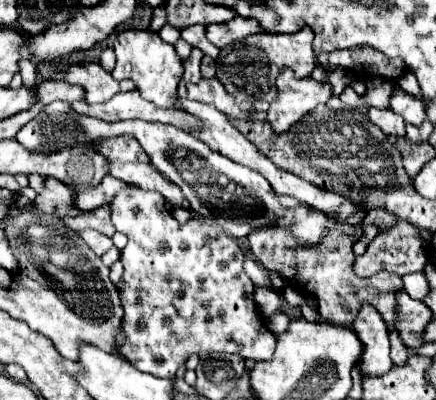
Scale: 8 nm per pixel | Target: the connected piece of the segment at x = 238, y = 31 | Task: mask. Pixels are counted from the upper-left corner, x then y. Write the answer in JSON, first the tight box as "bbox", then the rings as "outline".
{"bbox":[206,16,264,48],"outline":[[[236,16],[230,22],[224,22],[224,24],[206,26],[206,38],[218,48],[228,46],[232,42],[242,42],[246,36],[256,34],[256,32],[264,32],[264,30],[260,30],[258,22],[250,20],[250,18],[240,18],[240,16]]]}

